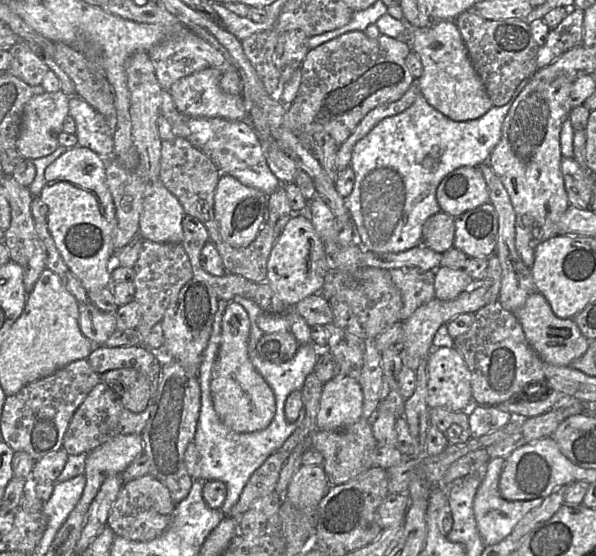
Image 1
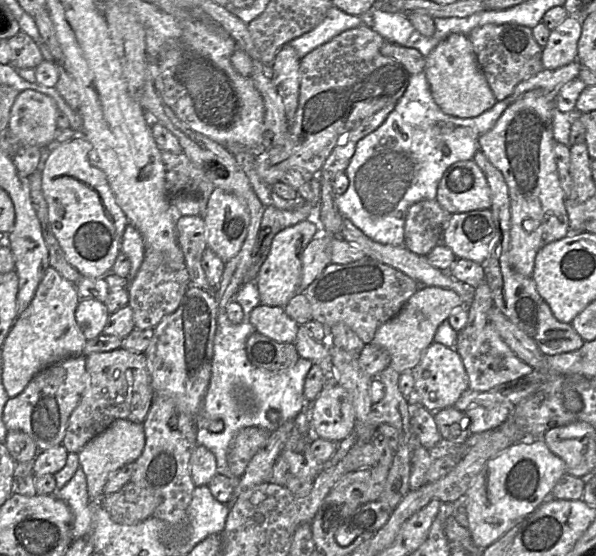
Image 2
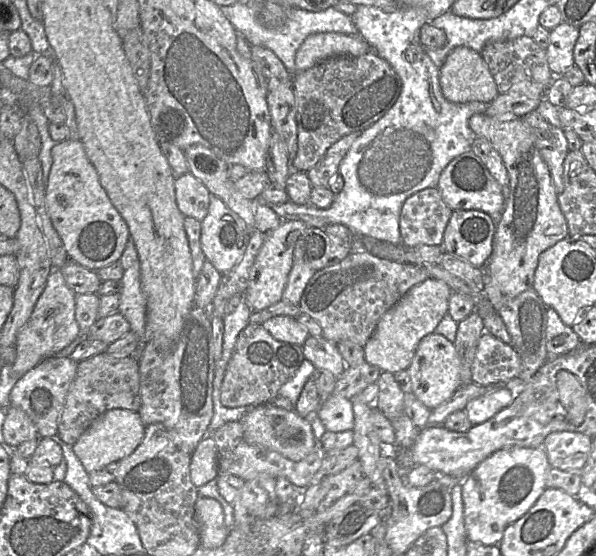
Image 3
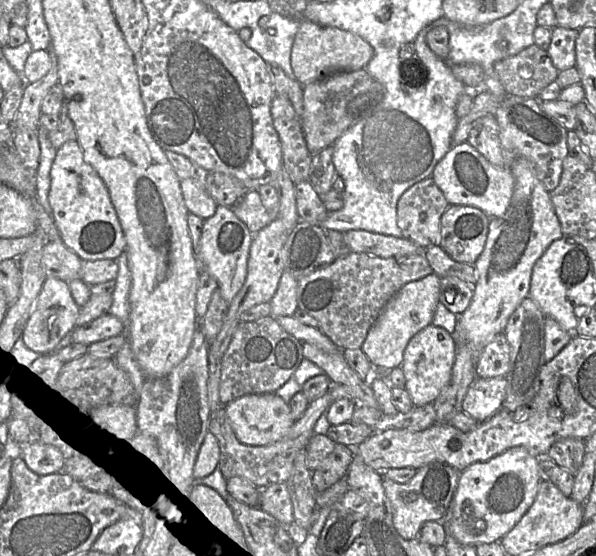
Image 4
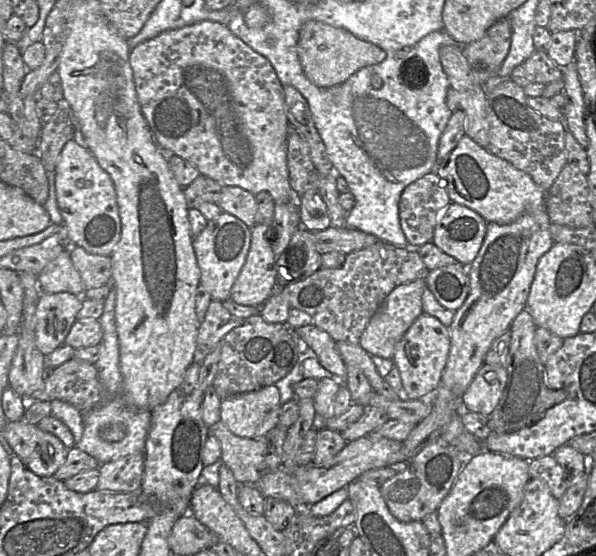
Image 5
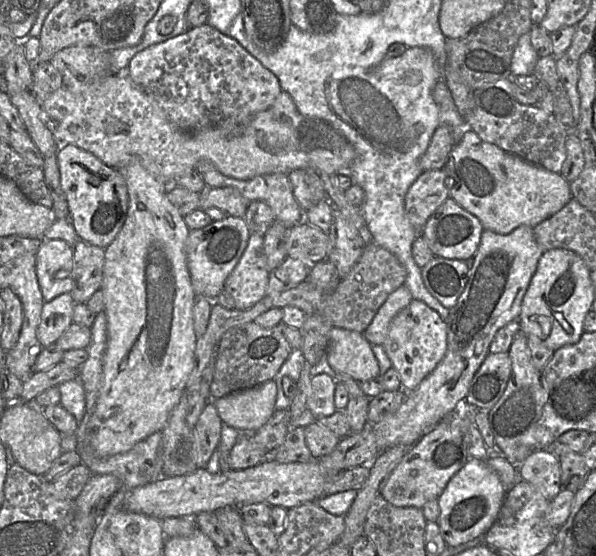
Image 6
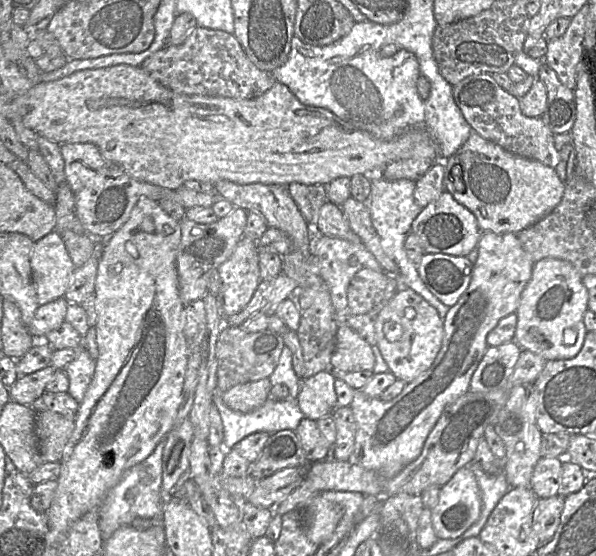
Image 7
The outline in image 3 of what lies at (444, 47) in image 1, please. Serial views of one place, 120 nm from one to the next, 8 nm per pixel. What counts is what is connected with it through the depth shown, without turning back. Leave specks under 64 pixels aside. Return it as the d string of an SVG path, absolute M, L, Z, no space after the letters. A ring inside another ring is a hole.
M466 46L453 49L439 68L444 97L452 103L490 103L498 89L482 55Z

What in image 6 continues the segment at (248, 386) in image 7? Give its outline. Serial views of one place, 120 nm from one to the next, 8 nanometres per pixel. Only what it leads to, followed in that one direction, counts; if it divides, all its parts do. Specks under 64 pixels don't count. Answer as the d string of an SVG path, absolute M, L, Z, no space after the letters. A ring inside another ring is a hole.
M269 380L253 388L213 399L213 404L224 424L243 433L253 433L275 413L276 397L276 383Z

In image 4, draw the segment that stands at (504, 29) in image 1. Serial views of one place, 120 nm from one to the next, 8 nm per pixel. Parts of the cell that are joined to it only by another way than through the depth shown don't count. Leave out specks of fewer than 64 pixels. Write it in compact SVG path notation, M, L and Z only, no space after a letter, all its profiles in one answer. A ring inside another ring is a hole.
M533 44L514 56L496 62L494 73L507 94L538 99L542 90L556 81L559 71L555 68L548 52Z

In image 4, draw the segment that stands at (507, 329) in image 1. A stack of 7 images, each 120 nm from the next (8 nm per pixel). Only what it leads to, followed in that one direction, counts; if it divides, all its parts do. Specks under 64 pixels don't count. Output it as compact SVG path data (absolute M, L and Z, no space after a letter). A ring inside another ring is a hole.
M503 332L481 351L476 360L476 375L481 378L502 377L507 374L509 364L510 346Z

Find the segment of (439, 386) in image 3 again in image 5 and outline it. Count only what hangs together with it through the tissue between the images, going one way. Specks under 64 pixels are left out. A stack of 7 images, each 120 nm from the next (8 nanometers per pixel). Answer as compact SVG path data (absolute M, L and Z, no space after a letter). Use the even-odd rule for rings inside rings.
M422 313L396 344L392 361L400 372L407 399L429 399L439 387L450 352L449 328L437 318Z

